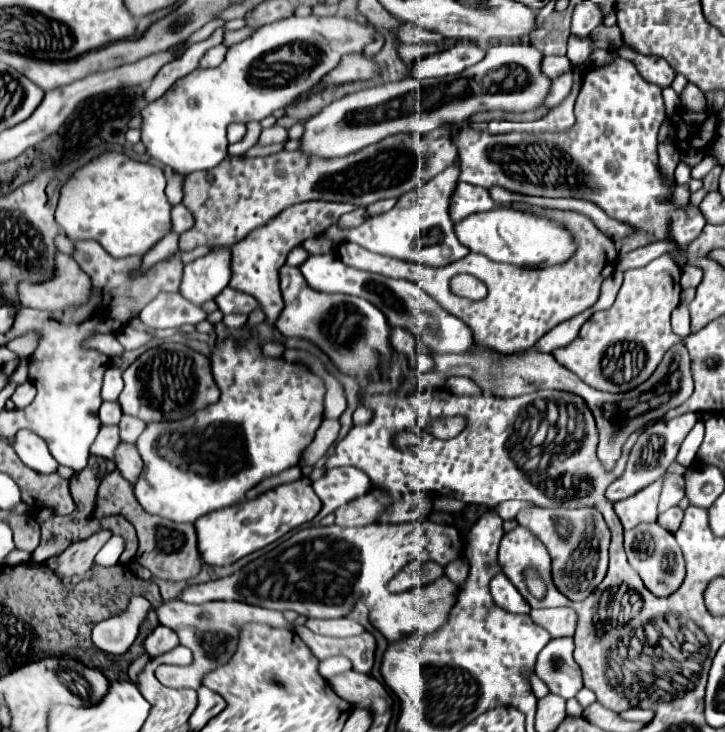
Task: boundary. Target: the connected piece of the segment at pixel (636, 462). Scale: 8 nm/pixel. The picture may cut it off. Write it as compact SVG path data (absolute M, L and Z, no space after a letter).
M683 414L683 416L677 416L673 420L661 420L661 422L651 424L649 428L645 428L639 434L639 438L629 454L625 474L607 488L605 496L611 502L623 500L625 496L631 496L633 492L637 492L637 488L645 488L645 484L651 484L653 480L657 480L657 476L661 476L661 472L665 472L665 468L669 468L669 464L675 460L683 438L689 434L689 430L695 426L695 422L697 422L697 414Z

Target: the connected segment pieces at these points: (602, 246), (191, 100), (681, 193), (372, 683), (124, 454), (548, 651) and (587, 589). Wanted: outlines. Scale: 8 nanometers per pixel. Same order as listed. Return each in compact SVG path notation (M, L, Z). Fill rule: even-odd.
M517 202L509 206L559 222L577 240L575 242L577 250L573 252L573 256L563 264L553 264L545 268L527 268L527 266L515 266L515 264L499 264L499 262L489 260L483 254L469 252L465 258L457 262L451 262L440 268L431 268L397 260L397 258L389 258L389 256L381 256L381 254L373 254L353 242L341 242L335 252L341 258L341 262L351 268L414 282L431 298L435 298L447 312L465 320L469 328L473 328L475 336L481 342L485 342L485 346L493 346L501 354L519 352L519 350L531 348L551 328L555 328L563 320L569 320L571 316L585 312L599 300L603 280L615 272L617 248L613 240L605 236L605 232L601 232L593 224L593 220L583 214L551 210L551 208L531 206L531 204L517 204ZM460 272L473 272L479 280L485 282L487 296L483 300L467 300L451 292L450 280Z
M291 16L277 20L259 28L251 38L229 46L225 60L217 68L193 70L191 74L179 78L159 100L151 102L141 110L141 142L147 148L147 154L177 174L191 174L197 170L209 170L223 162L227 156L227 138L225 130L233 122L259 122L271 116L277 108L287 108L299 94L311 90L321 76L325 76L337 62L343 52L361 52L367 42L377 36L375 30L365 28L353 20L341 18L317 18L317 16Z
M677 186L675 188L675 192L673 192L673 196L671 196L671 202L677 206L677 208L685 208L687 204L689 204L689 190L687 190L687 186Z
M355 670L333 676L329 680L329 684L337 692L337 696L341 696L341 698L349 700L353 706L361 706L361 708L369 708L371 698L375 698L375 696L389 698L389 694L381 682L377 682L369 674L359 674Z
M125 442L119 444L115 464L117 464L117 470L123 474L123 478L129 480L131 484L135 484L139 474L143 472L143 460L141 460L141 456L133 444L131 446Z
M553 638L539 652L535 674L549 686L551 694L565 700L575 698L583 688L579 664L573 660L573 638Z
M531 508L523 510L517 516L517 522L531 530L547 548L551 556L551 576L557 590L569 600L585 600L597 584L605 578L607 572L607 532L599 534L605 528L603 522L587 522L585 510L565 510L565 508Z

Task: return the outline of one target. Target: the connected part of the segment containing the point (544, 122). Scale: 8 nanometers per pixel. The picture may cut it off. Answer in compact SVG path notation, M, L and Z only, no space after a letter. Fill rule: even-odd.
M575 84L571 94L557 108L551 108L549 114L541 120L535 120L535 122L491 120L487 130L489 132L567 132L575 124L573 102L577 98L577 92L579 92L579 84Z

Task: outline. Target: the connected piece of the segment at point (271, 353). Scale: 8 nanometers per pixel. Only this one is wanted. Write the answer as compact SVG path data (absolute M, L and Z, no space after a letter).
M273 340L262 347L262 352L267 357L279 358L285 350L285 347L282 345L282 343Z

